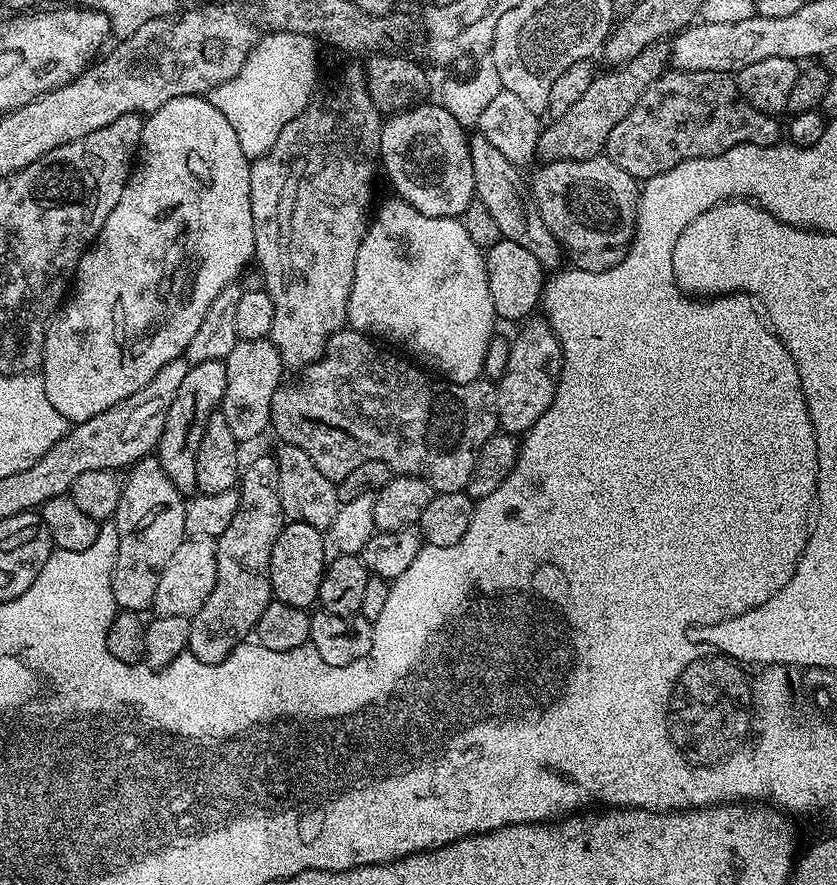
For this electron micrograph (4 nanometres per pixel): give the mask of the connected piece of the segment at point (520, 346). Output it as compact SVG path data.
M532 318L523 325L516 340L511 341L508 361L502 378L495 385L496 422L505 433L526 434L546 414L554 402L556 389L560 386L560 371L564 365L564 351L560 348L560 339L552 333L547 319Z

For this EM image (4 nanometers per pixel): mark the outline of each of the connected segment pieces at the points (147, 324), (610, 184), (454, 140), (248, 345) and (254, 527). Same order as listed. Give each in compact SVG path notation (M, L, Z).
M183 96L166 102L158 111L151 113L144 120L144 129L138 149L139 160L133 167L126 186L122 190L122 198L114 205L114 210L102 222L102 230L92 241L84 257L76 263L76 275L70 288L70 295L61 303L57 313L48 322L48 333L44 335L44 362L42 379L46 386L46 398L50 398L62 418L73 425L94 418L94 414L102 414L102 410L110 410L118 402L130 398L130 394L138 394L162 366L171 360L179 360L190 346L190 338L202 326L202 318L206 318L206 310L210 310L210 302L226 290L228 284L235 284L241 278L240 271L249 263L253 263L256 254L254 238L254 214L250 202L250 158L242 154L242 145L238 142L238 134L234 134L234 126L222 118L222 110L212 104L211 99L204 96Z
M604 154L588 160L550 160L539 166L541 168L530 176L532 196L542 222L546 222L550 234L554 234L563 255L572 259L571 267L582 272L601 272L618 266L628 255L636 234L636 204L640 200L636 177L626 174L622 166L614 166Z
M421 102L414 108L407 108L405 112L389 115L380 126L380 154L379 163L382 172L388 175L390 183L396 187L395 195L405 200L414 210L427 216L463 217L466 206L470 206L475 197L474 166L470 166L470 139L465 125L454 118L444 105L439 102Z
M271 339L237 340L234 350L223 361L226 366L226 394L222 398L219 411L224 413L234 438L241 442L256 440L269 431L270 402L285 379L286 369L280 352L273 346Z
M275 455L256 456L243 465L238 481L238 514L216 541L216 581L210 598L190 617L187 651L207 664L221 664L239 644L255 633L262 610L274 599L270 582L270 550L278 542L286 517L278 490Z

